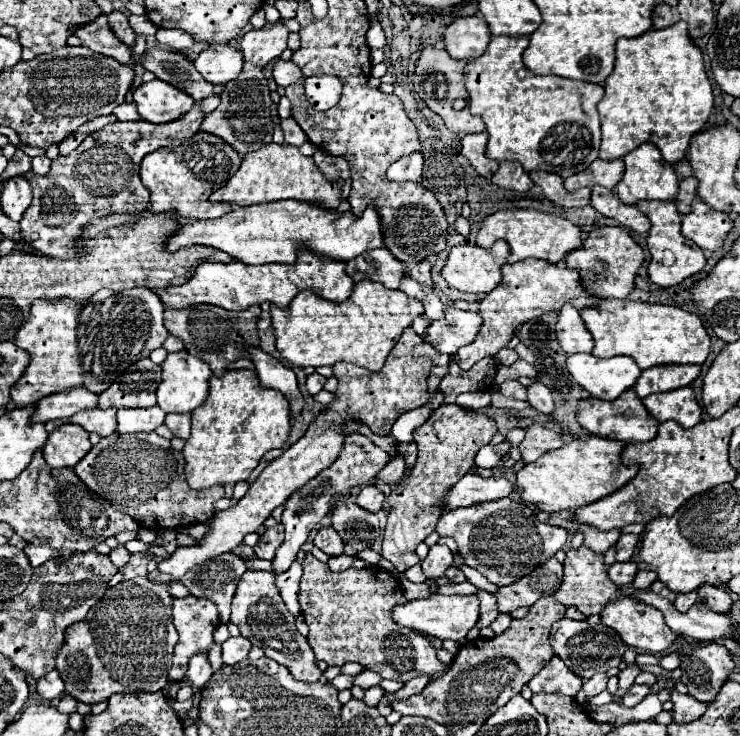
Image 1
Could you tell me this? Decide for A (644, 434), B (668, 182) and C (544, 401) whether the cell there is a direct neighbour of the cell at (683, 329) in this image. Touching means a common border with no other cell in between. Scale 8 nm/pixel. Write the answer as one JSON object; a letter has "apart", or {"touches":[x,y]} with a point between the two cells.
{"A":"apart","B":"apart","C":"apart"}

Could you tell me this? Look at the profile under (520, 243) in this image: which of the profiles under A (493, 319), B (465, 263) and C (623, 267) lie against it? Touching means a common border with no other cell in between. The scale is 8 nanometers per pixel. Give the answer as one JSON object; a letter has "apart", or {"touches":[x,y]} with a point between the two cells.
{"A":{"touches":[534,259]},"B":{"touches":[495,242]},"C":{"touches":[573,251]}}

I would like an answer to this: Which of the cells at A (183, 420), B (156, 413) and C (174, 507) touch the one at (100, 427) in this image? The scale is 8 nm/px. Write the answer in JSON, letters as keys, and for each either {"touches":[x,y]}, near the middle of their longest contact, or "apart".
{"A":"apart","B":{"touches":[116,420]},"C":{"touches":[109,435]}}

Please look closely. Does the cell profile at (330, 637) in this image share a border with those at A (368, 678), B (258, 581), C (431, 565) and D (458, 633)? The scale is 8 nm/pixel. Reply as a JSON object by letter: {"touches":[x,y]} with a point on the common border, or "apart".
{"A":{"touches":[374,672]},"B":{"touches":[311,648]},"C":"apart","D":{"touches":[394,608]}}

